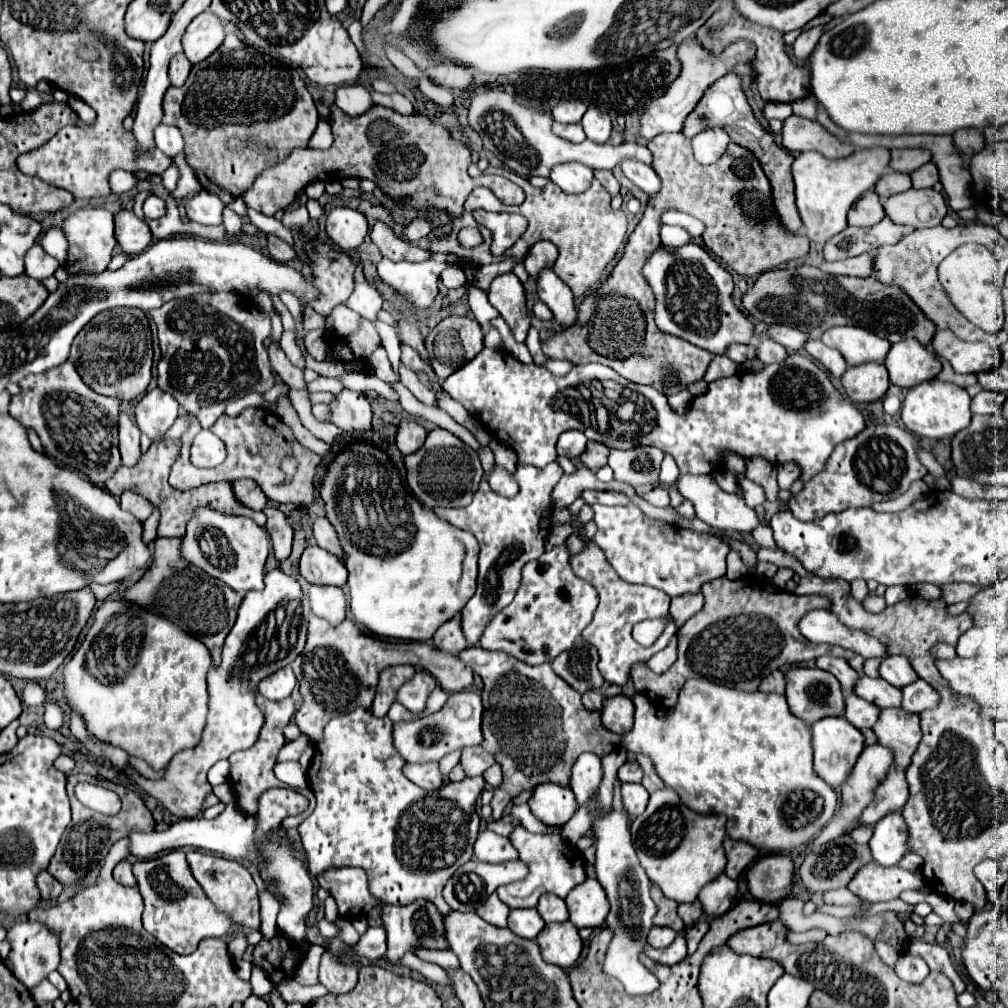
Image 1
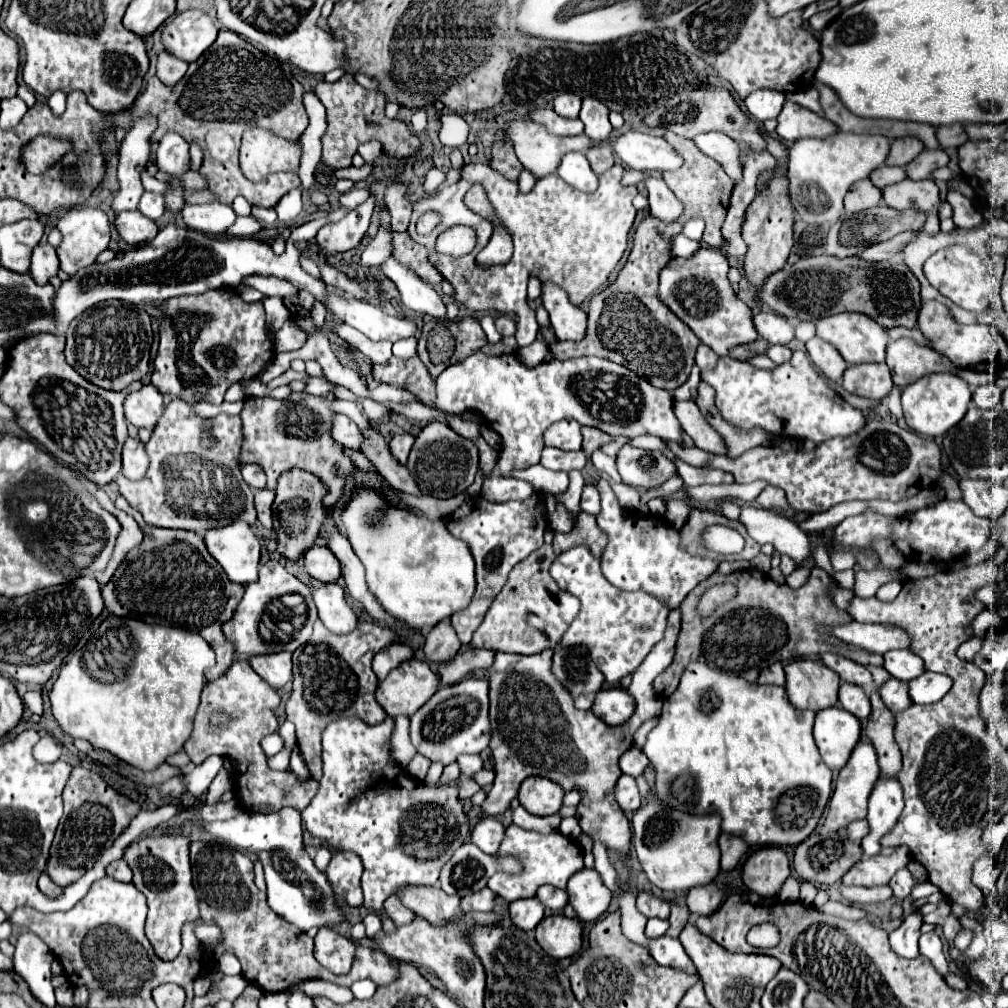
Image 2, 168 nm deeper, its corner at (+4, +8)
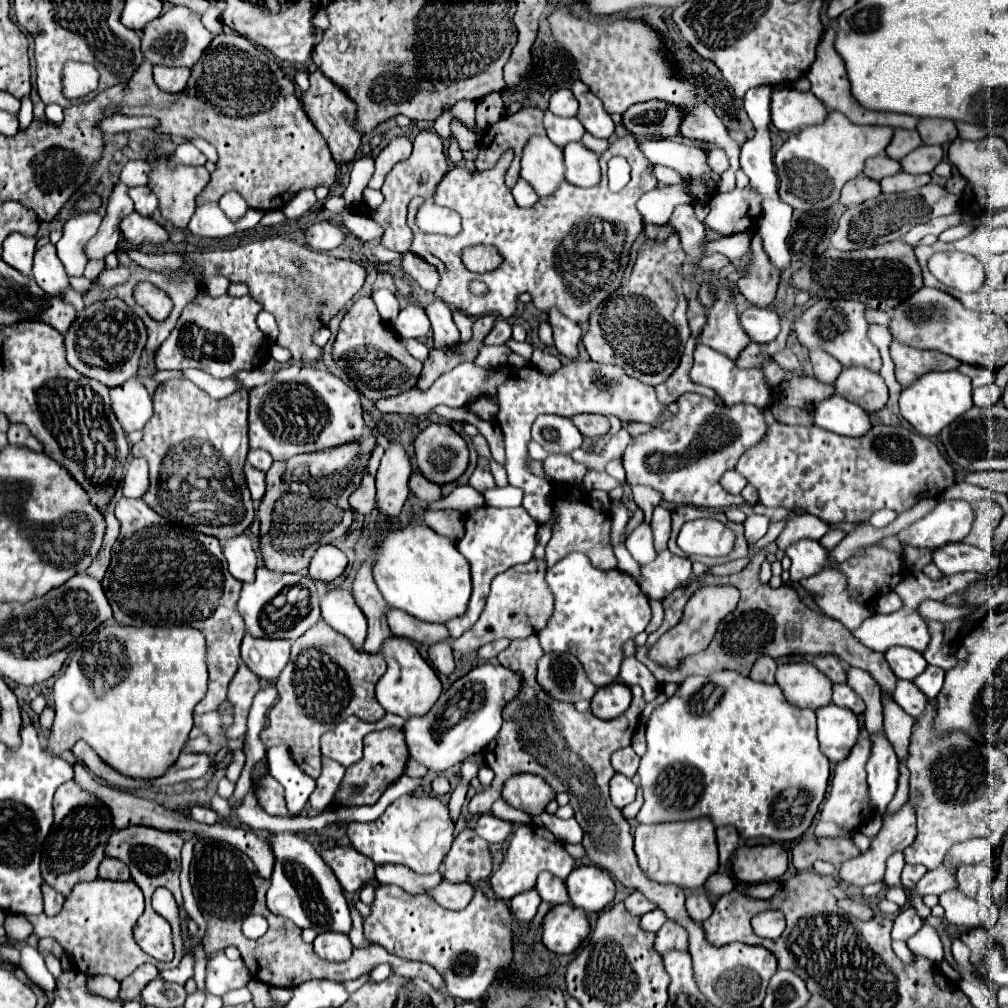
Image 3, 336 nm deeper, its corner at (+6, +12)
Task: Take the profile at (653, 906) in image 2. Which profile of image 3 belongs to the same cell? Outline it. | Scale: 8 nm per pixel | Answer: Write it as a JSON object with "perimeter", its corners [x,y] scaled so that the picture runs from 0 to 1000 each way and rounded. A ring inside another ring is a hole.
{"perimeter":[[[629,884],[629,886],[619,894],[619,898],[621,898],[623,906],[627,906],[627,908],[631,908],[631,910],[637,910],[639,906],[651,902],[651,898],[645,896],[635,884]]]}

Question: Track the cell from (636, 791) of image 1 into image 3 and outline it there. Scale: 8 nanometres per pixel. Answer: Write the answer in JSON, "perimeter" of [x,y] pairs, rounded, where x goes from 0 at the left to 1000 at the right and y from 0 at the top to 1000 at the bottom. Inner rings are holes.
{"perimeter":[[[611,767],[609,771],[607,771],[607,775],[605,775],[605,793],[607,793],[607,797],[613,801],[613,803],[617,803],[617,801],[621,801],[623,797],[627,797],[629,795],[629,791],[631,791],[631,777],[627,775],[627,773],[623,773],[621,769],[617,769],[617,767]]]}

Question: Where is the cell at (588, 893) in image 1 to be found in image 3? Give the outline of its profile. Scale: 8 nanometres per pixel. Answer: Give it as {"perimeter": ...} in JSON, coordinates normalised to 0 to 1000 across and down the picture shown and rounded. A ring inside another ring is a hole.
{"perimeter":[[[575,858],[562,872],[567,898],[591,906],[603,900],[609,892],[609,874],[605,868],[589,858]]]}

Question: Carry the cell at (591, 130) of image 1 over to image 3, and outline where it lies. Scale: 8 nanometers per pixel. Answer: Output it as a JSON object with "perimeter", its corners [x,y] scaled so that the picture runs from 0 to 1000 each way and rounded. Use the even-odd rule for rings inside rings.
{"perimeter":[[[571,78],[567,82],[567,92],[571,94],[571,98],[575,100],[575,108],[573,108],[573,118],[579,124],[579,128],[583,132],[587,132],[589,136],[607,136],[609,134],[609,120],[605,118],[605,114],[599,110],[597,102],[593,96],[589,96],[585,92],[585,88]]]}

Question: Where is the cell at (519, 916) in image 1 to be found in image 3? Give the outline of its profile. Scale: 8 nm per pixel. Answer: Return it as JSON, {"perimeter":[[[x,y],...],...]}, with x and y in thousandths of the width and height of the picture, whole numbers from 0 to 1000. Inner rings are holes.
{"perimeter":[[[528,882],[528,884],[520,884],[520,886],[516,886],[516,888],[512,888],[510,892],[508,892],[508,898],[506,898],[506,902],[508,902],[508,906],[510,906],[510,910],[514,912],[514,914],[528,914],[528,910],[532,908],[532,904],[534,904],[534,898],[536,898],[536,888],[532,886],[532,882]]]}

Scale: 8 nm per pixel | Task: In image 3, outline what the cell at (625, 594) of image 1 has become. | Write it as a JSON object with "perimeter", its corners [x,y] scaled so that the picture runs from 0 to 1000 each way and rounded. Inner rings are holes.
{"perimeter":[[[565,549],[544,564],[542,580],[550,592],[550,608],[534,630],[540,648],[567,648],[591,682],[609,678],[619,654],[617,638],[637,628],[647,610],[631,574],[613,564],[595,566],[581,551]]]}

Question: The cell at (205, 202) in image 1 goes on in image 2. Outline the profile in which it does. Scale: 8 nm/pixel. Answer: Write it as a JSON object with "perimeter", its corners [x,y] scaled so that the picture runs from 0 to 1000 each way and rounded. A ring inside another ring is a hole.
{"perimeter":[[[210,201],[210,203],[183,203],[181,217],[188,227],[206,231],[206,233],[220,233],[234,217],[234,211],[228,203]]]}

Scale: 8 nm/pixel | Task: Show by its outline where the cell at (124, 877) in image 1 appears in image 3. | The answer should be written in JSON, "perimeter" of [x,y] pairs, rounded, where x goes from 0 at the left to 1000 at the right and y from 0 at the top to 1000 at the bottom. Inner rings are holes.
{"perimeter":[[[103,850],[103,854],[97,860],[97,870],[99,872],[109,872],[109,874],[127,874],[129,864],[121,854],[111,852],[111,850]]]}

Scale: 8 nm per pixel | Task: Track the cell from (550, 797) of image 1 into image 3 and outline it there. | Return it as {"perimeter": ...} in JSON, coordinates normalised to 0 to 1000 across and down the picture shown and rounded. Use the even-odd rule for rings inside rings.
{"perimeter":[[[516,767],[502,775],[498,793],[520,807],[536,809],[540,807],[544,795],[550,793],[550,785],[538,771]]]}

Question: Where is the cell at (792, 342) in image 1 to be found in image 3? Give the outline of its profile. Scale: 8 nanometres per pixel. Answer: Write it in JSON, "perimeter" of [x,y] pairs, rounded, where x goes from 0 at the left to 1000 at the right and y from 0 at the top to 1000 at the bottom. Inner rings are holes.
{"perimeter":[[[742,305],[734,311],[734,322],[748,340],[764,340],[774,330],[774,314],[766,307]]]}

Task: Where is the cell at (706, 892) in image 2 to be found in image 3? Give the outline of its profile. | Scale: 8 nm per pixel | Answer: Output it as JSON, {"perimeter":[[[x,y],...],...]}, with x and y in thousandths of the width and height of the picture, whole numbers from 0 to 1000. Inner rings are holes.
{"perimeter":[[[685,886],[681,890],[681,902],[683,902],[683,908],[687,910],[687,914],[696,916],[706,906],[706,896],[702,894],[702,890],[698,886]]]}

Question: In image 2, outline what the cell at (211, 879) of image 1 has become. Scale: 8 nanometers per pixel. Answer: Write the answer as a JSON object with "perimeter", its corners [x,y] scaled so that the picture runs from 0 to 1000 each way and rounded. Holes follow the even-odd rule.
{"perimeter":[[[194,834],[188,836],[188,856],[192,882],[198,894],[198,910],[202,916],[214,916],[222,926],[222,934],[210,941],[210,945],[216,949],[222,943],[232,943],[240,955],[240,967],[258,981],[266,985],[286,983],[292,975],[304,971],[321,971],[343,979],[353,971],[369,971],[373,977],[385,977],[395,967],[395,963],[389,959],[391,951],[361,938],[355,938],[355,951],[351,951],[347,965],[341,969],[329,967],[325,961],[315,957],[310,947],[312,934],[266,900],[264,886],[256,884],[252,878],[250,854],[238,844],[224,842],[220,836]]]}

